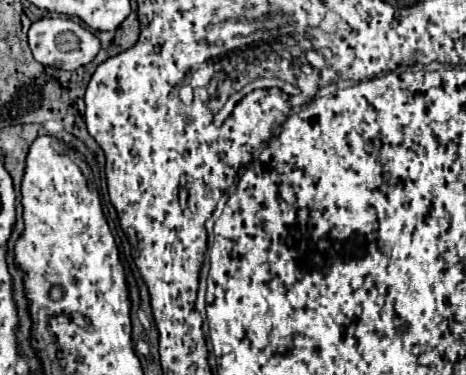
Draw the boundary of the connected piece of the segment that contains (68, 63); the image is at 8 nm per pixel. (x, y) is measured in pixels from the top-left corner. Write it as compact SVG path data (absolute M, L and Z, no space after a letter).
M59 17L35 21L29 29L29 47L33 51L33 57L41 65L67 69L67 71L91 63L93 57L97 55L97 51L101 49L99 39L89 29L81 27L79 23L75 23L71 19L59 19Z

